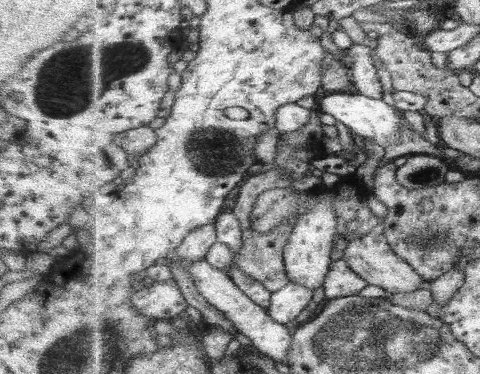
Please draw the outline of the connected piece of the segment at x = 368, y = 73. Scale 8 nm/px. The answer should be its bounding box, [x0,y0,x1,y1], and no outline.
[346,44,383,98]

